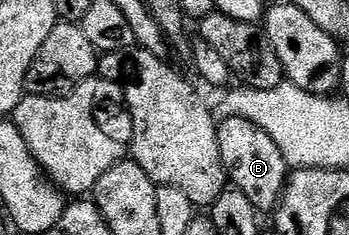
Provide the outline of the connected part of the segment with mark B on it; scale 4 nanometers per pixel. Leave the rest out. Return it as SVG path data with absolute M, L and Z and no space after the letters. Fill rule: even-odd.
M235 116L224 119L221 117L216 135L218 152L222 152L222 164L228 173L229 183L241 190L258 212L275 211L284 195L284 184L288 180L290 167L278 144L274 144L274 136L270 136L270 132L266 132L258 124Z

